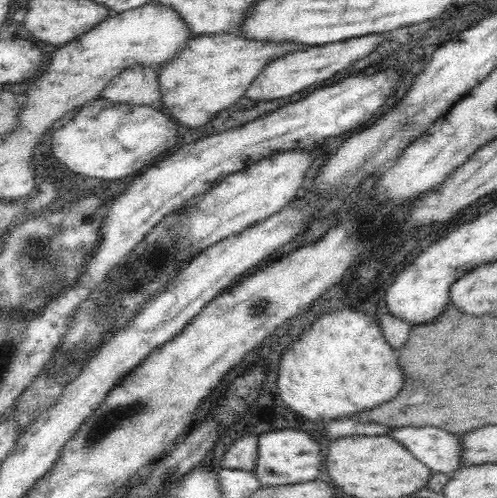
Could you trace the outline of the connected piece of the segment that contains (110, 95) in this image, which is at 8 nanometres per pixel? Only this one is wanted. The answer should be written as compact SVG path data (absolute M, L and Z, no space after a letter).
M136 64L120 72L118 76L105 85L98 98L114 104L130 104L134 106L154 106L160 102L160 83L158 68Z

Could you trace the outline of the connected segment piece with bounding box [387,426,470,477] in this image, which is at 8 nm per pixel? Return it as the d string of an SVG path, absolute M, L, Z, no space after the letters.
M426 426L426 428L394 428L388 432L387 436L392 436L402 446L406 446L406 450L410 450L414 458L428 466L433 472L443 472L450 477L462 466L470 465L467 462L463 464L463 460L461 460L461 435L454 436L440 428Z

